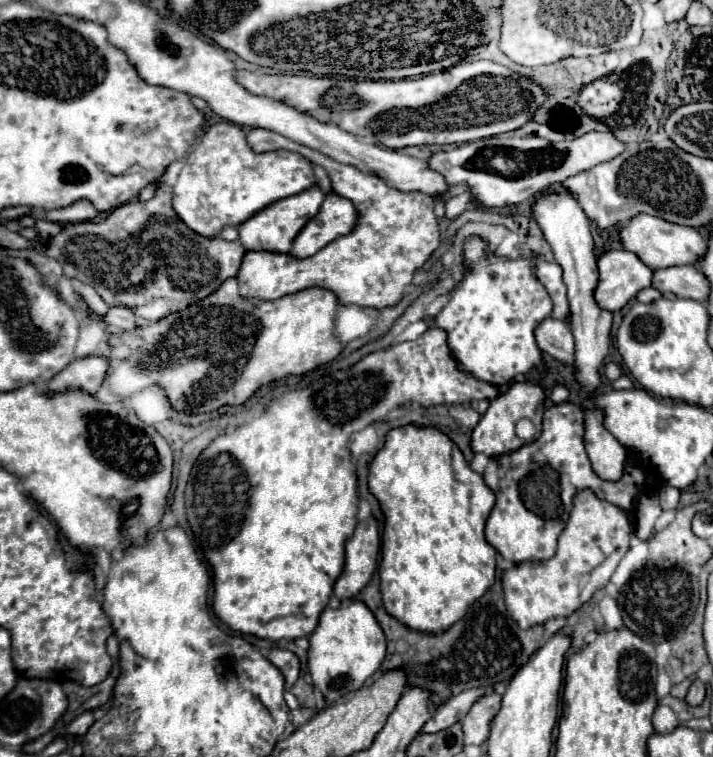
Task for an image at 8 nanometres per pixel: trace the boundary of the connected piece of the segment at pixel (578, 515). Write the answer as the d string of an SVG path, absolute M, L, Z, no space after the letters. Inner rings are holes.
M582 490L574 496L574 510L570 514L568 526L558 538L556 556L544 562L524 562L516 564L502 574L502 590L508 614L516 624L526 630L536 624L544 624L550 618L566 618L574 614L584 600L580 598L580 580L590 574L598 564L606 560L608 554L616 550L616 536L628 534L628 516L624 510L610 502L600 500L592 490Z

